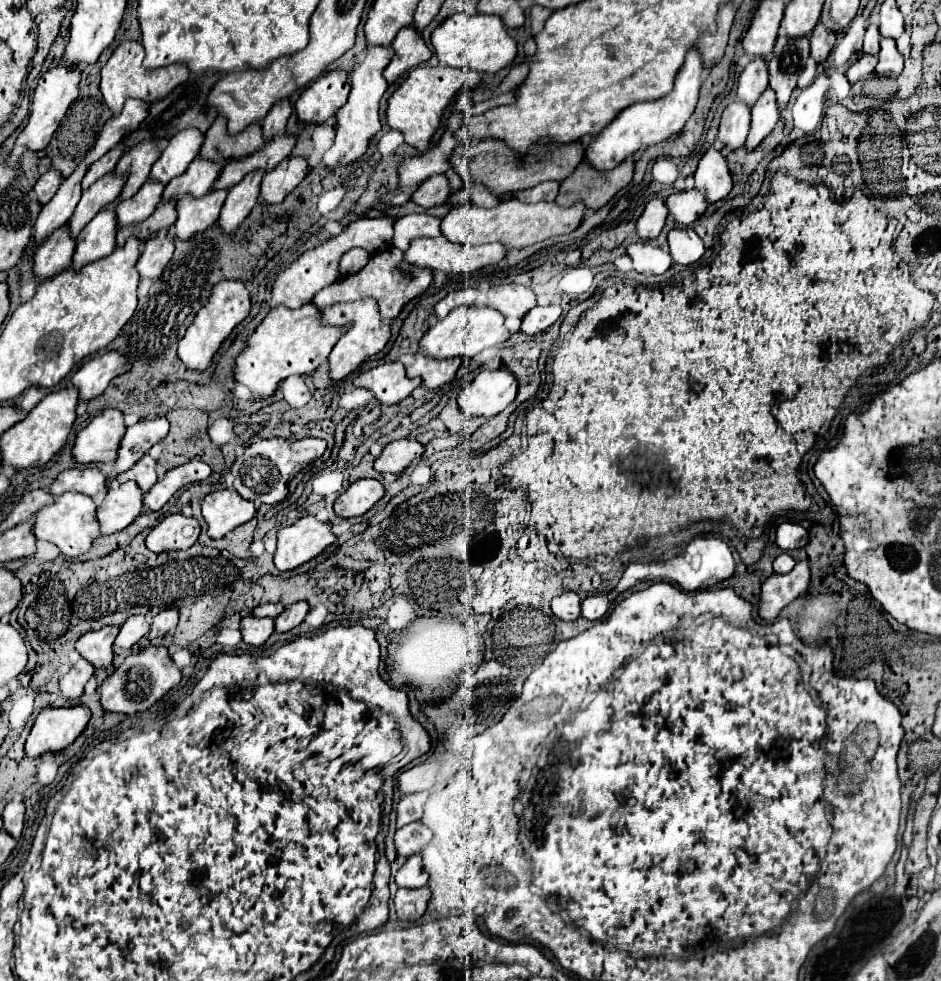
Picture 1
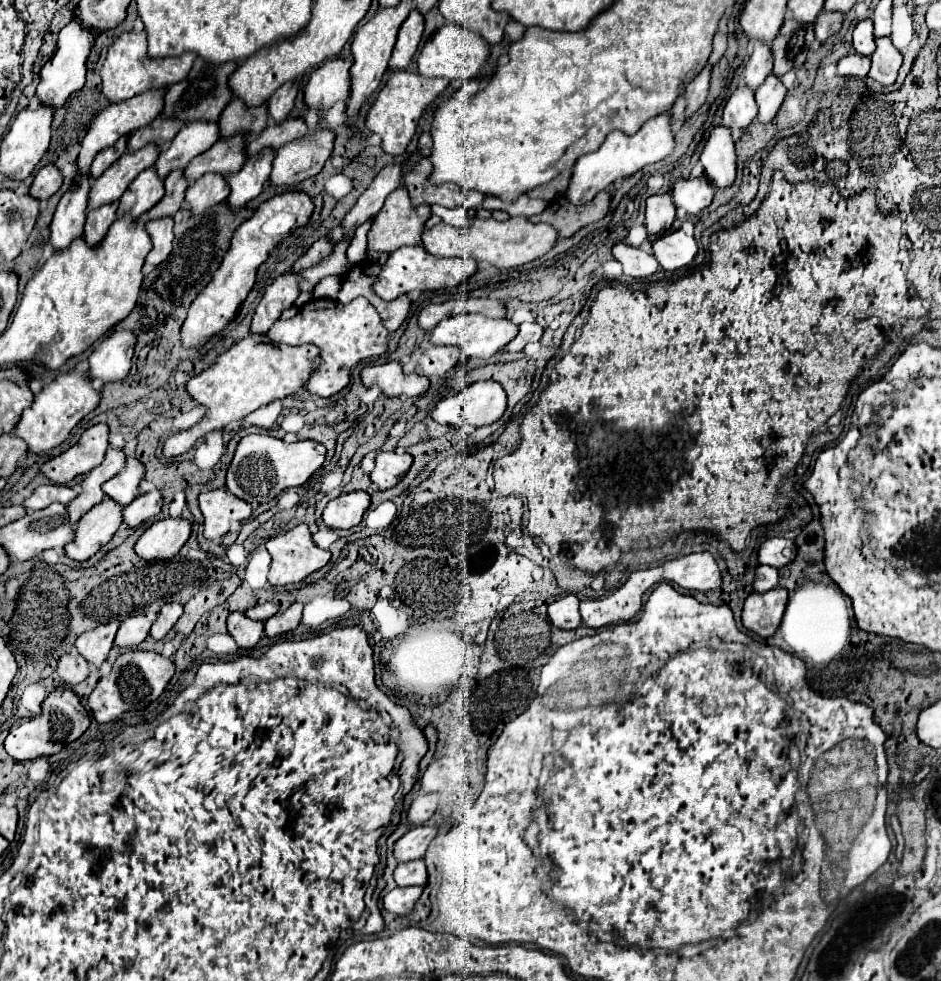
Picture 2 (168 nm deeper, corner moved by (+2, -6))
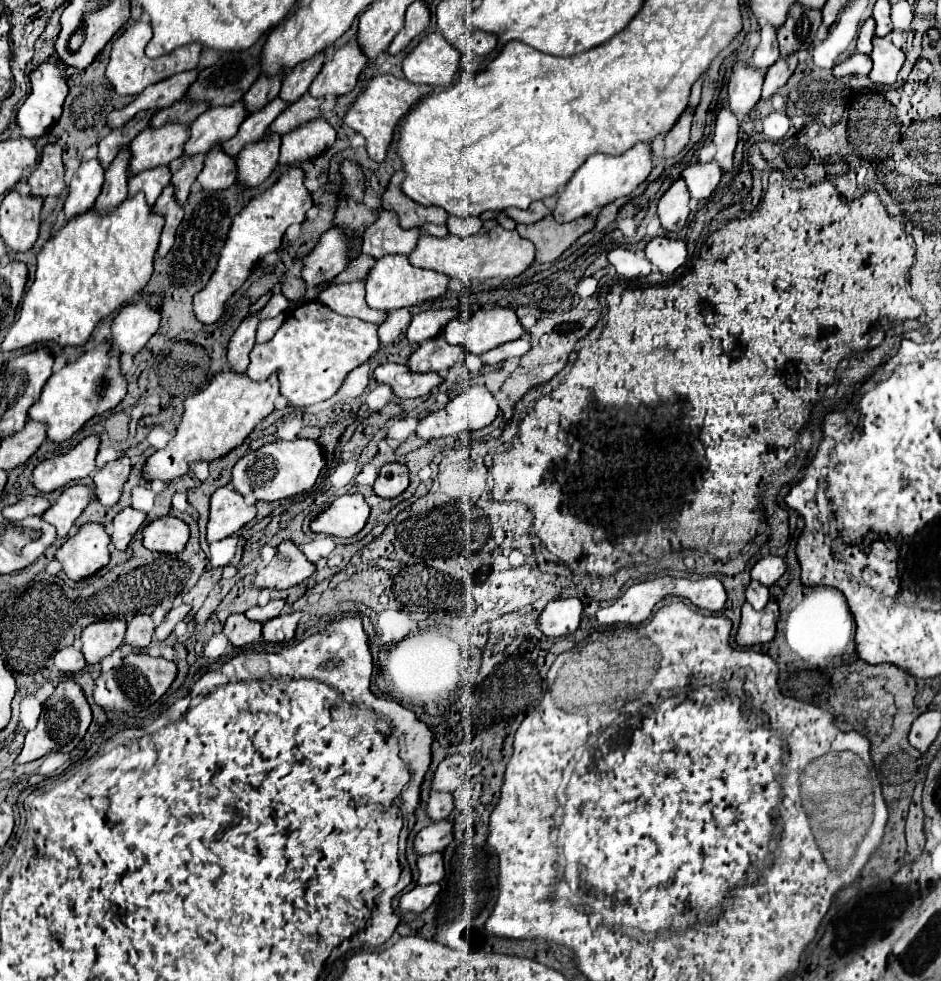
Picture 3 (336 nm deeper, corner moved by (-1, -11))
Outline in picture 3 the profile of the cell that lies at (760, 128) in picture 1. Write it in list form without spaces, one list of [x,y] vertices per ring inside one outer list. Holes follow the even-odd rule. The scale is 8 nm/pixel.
[[[797,54],[789,56],[789,58],[779,58],[765,74],[765,84],[763,84],[763,98],[771,98],[779,86],[785,86],[787,80],[791,78],[791,74],[797,68]]]

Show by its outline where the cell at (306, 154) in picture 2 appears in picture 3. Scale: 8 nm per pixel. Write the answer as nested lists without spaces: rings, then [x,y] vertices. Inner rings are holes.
[[[315,118],[313,122],[285,134],[281,138],[281,158],[283,166],[297,162],[313,162],[335,142],[335,130],[323,120]]]

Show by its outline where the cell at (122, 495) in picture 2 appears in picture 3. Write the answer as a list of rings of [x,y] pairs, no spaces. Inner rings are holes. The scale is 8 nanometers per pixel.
[[[127,456],[115,460],[115,462],[109,462],[95,478],[95,488],[97,488],[97,496],[103,504],[107,506],[113,506],[119,502],[121,494],[123,494],[123,488],[127,484],[127,478],[129,478],[129,472],[131,472],[131,460]]]

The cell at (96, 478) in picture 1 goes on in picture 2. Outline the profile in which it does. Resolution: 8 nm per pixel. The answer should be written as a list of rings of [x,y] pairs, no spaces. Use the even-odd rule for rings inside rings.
[[[42,485],[42,487],[36,487],[28,499],[24,499],[22,507],[36,511],[36,509],[44,509],[52,503],[70,503],[70,499],[74,499],[74,495],[78,495],[76,489],[70,489],[66,485]]]

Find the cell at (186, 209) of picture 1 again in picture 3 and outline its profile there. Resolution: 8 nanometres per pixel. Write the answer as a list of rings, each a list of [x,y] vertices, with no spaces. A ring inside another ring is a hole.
[[[217,146],[205,156],[205,168],[197,176],[197,182],[203,192],[219,192],[233,186],[235,170],[235,158],[225,156],[225,152]]]

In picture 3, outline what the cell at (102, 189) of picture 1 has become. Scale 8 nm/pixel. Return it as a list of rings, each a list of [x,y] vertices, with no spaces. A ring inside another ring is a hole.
[[[165,124],[163,128],[151,130],[145,128],[131,144],[129,144],[129,176],[135,176],[143,170],[151,170],[157,166],[167,166],[171,160],[183,154],[183,144],[189,138],[187,128],[181,124]]]

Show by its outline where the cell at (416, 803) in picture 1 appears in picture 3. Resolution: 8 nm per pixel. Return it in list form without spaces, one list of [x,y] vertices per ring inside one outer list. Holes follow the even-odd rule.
[[[431,792],[425,812],[435,822],[447,818],[453,812],[453,796],[447,792]]]

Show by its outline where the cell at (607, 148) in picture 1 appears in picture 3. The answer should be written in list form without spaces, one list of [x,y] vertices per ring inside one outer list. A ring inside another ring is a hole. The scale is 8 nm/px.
[[[637,142],[633,148],[619,156],[611,154],[593,154],[587,162],[573,174],[567,186],[557,194],[557,204],[553,208],[553,216],[557,222],[571,222],[581,216],[593,214],[615,198],[631,194],[653,170],[653,152],[649,142]]]

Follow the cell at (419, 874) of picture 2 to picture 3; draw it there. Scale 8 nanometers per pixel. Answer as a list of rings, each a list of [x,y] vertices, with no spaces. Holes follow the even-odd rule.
[[[439,852],[437,854],[431,854],[431,856],[421,856],[417,860],[417,868],[419,868],[419,880],[417,880],[419,886],[441,882],[441,878],[445,876],[443,858],[441,858]]]

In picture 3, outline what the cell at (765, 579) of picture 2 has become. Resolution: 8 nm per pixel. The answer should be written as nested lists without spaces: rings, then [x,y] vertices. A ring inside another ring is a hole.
[[[751,580],[751,584],[747,586],[747,590],[745,590],[745,596],[747,596],[747,602],[753,606],[753,608],[757,608],[757,610],[761,610],[761,608],[765,608],[765,604],[769,602],[769,588],[767,586],[763,586],[761,582],[757,582],[757,580]]]

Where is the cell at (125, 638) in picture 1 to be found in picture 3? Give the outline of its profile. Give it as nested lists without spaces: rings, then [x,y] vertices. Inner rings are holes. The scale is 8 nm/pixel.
[[[135,616],[125,632],[125,644],[133,646],[133,648],[145,648],[151,644],[153,640],[153,632],[155,632],[155,624],[151,620],[151,616]]]

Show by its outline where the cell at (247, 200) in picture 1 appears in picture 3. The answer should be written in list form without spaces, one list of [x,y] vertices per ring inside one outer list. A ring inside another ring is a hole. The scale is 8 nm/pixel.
[[[265,136],[257,144],[247,144],[237,156],[237,182],[255,188],[279,166],[279,136]]]

